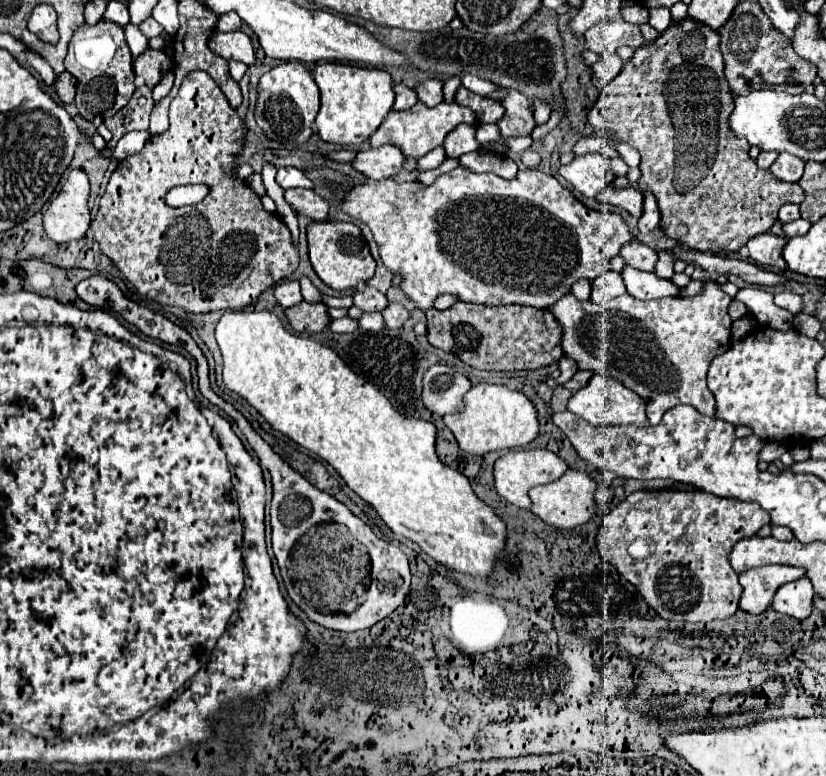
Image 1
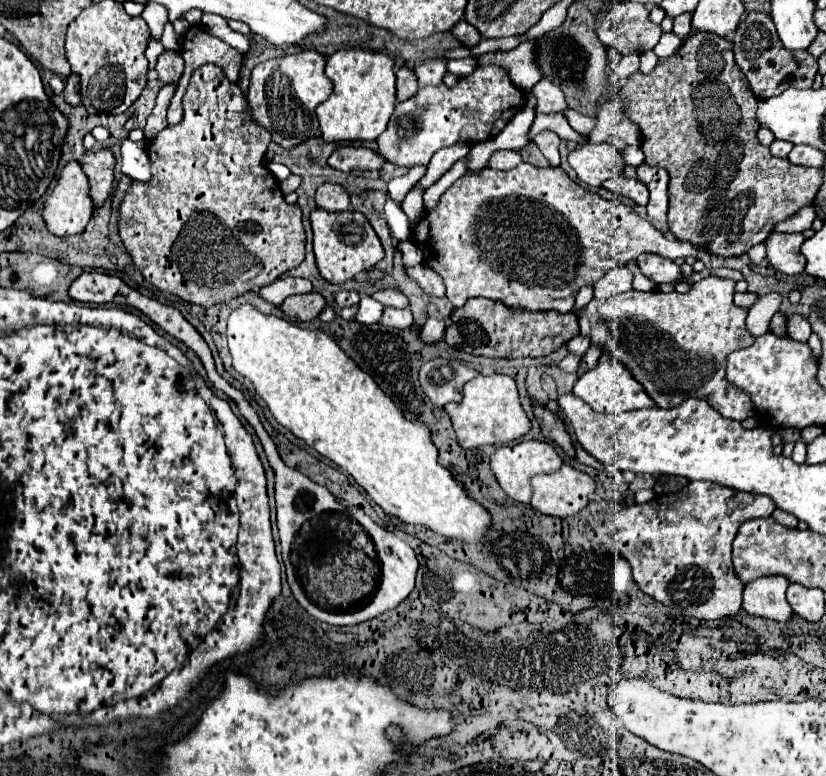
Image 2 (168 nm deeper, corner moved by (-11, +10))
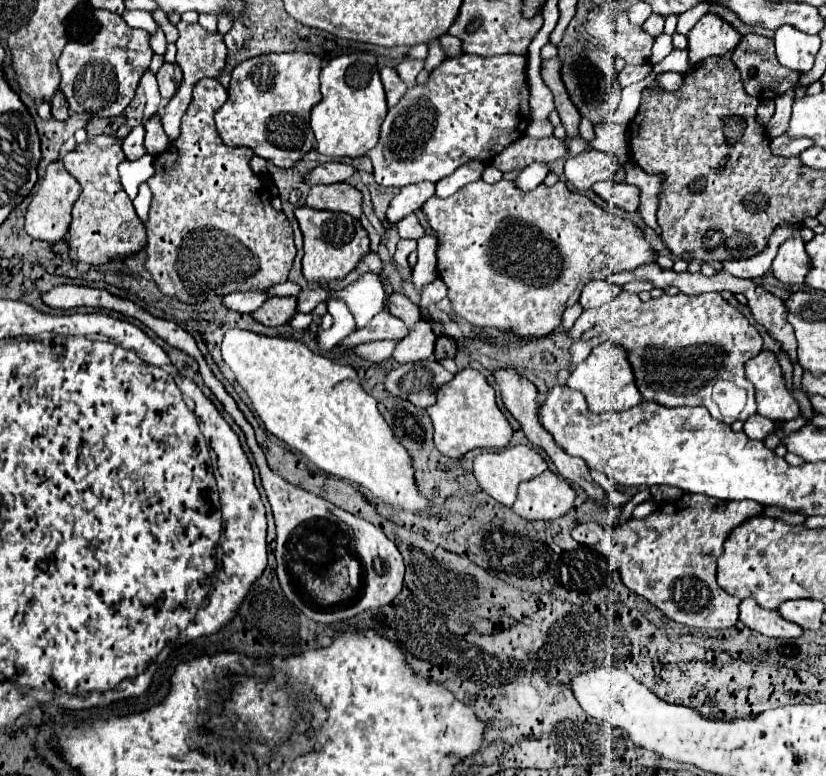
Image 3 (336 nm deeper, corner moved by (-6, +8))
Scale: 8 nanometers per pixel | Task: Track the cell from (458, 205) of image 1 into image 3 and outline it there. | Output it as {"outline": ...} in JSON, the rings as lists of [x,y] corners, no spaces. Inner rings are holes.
{"outline":[[[502,178],[496,184],[476,180],[450,198],[428,198],[422,208],[430,226],[440,234],[436,252],[438,276],[448,286],[452,310],[476,328],[514,330],[524,338],[548,336],[560,326],[564,310],[578,302],[590,280],[606,280],[612,274],[656,260],[650,242],[646,242],[634,222],[610,216],[584,194],[568,190],[564,182],[556,182],[554,186],[540,184],[524,192],[514,180]]]}

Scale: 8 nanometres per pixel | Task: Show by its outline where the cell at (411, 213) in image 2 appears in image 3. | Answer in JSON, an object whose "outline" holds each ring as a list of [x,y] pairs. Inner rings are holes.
{"outline":[[[414,214],[404,216],[404,218],[398,220],[394,226],[396,226],[400,238],[414,238],[414,240],[418,240],[418,238],[424,234],[424,228],[420,226],[420,222],[418,222],[418,218],[416,218]]]}

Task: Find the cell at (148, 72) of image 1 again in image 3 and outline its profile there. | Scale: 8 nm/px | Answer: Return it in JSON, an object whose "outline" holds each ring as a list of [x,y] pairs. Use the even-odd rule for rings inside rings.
{"outline":[[[164,62],[156,74],[158,78],[158,86],[160,86],[160,94],[164,100],[172,98],[172,94],[176,92],[176,86],[180,84],[180,78],[182,78],[182,70],[178,64],[170,64],[170,62]]]}

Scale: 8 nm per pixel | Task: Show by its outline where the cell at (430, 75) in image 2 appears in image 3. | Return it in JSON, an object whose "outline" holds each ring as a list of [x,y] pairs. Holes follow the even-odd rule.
{"outline":[[[404,60],[398,68],[400,78],[408,84],[408,88],[416,86],[416,76],[424,70],[424,60]]]}

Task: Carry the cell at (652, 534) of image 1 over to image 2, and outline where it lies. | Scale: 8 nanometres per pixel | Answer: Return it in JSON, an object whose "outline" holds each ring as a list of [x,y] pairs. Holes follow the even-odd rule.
{"outline":[[[695,482],[695,494],[679,498],[690,488],[691,483],[680,492],[623,508],[603,524],[599,538],[609,552],[621,554],[631,564],[635,584],[657,602],[699,620],[735,616],[741,610],[743,584],[731,564],[733,538],[743,522],[771,516],[775,504],[769,496],[753,496],[709,482]]]}

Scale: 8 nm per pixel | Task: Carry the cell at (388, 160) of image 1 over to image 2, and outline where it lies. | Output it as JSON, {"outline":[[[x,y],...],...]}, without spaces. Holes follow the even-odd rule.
{"outline":[[[343,146],[329,156],[329,166],[341,172],[353,170],[379,170],[385,160],[369,148],[349,148]]]}

